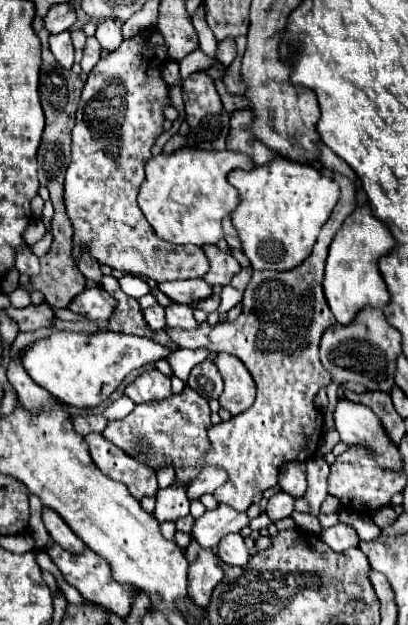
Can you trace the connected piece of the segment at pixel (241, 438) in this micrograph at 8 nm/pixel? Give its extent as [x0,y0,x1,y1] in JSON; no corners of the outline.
[166,174,356,510]

